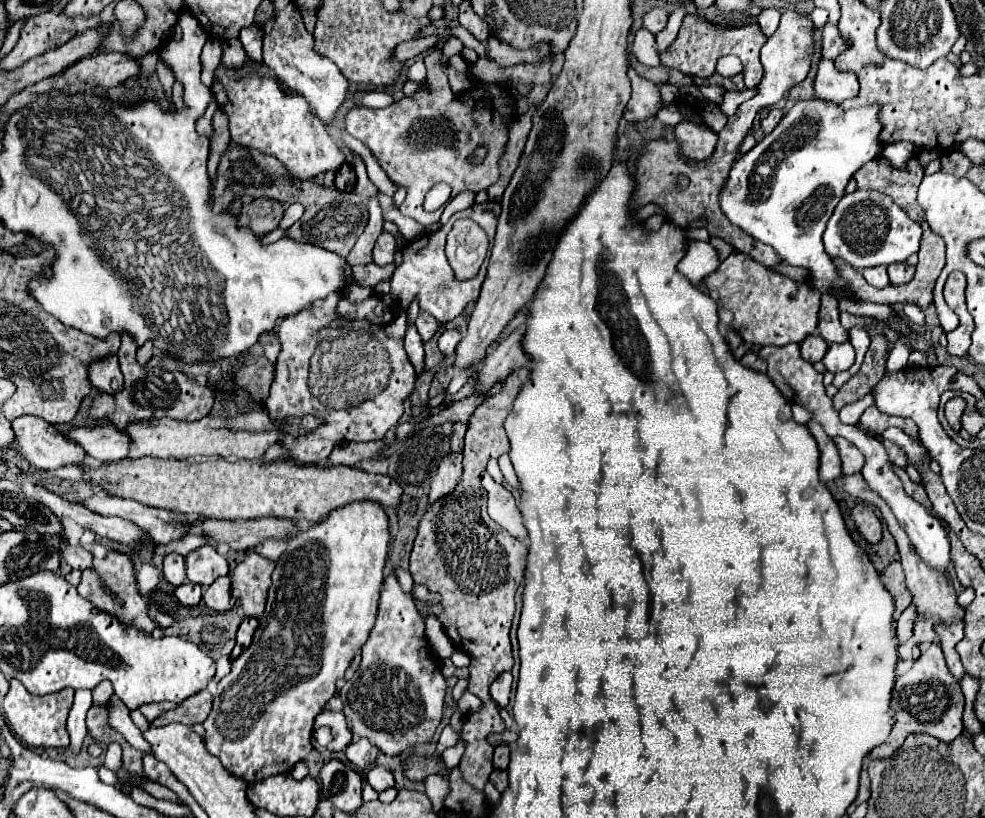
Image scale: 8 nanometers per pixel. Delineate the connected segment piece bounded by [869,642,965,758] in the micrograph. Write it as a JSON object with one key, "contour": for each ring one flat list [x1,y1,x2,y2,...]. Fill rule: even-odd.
{"contour":[[933,642,919,660,915,660,913,668,899,676,893,688,893,710,897,712,895,720,897,724,893,726,889,740,877,746,869,758,887,758,891,756,907,738,911,732,927,732,941,742,953,742,961,730,963,730,963,708,965,708,965,698,961,692,959,682,955,682,955,676,949,672,945,664,945,656,941,650,941,642]]}

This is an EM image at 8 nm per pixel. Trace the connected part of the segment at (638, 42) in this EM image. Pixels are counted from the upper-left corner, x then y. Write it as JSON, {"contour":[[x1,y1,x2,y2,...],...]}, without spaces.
{"contour":[[641,28,641,30,635,34,631,54,633,54,639,62,643,62,643,64,647,64,647,66,663,66,663,64,659,62,659,52,657,52,655,36,653,36,649,30,645,30,645,28]]}

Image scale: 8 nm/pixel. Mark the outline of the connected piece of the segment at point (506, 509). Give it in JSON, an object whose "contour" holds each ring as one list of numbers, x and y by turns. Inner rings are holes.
{"contour":[[487,472,481,474,481,486,487,490,487,512,489,516,505,528,509,534,513,534,517,540,527,542,527,530,523,526,523,518,515,506,515,498,497,484]]}

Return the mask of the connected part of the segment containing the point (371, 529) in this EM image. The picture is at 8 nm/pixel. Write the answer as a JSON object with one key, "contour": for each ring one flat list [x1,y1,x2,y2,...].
{"contour":[[371,500,341,506,287,542,287,550,277,560,267,608,253,642,231,662,231,672,217,684,213,710,203,722,207,730,203,738,205,746,223,762,227,772,245,782,257,782,267,776,291,772,311,752,315,716,335,694,337,678,345,674,375,624,383,568,391,542,389,518,383,506]]}

